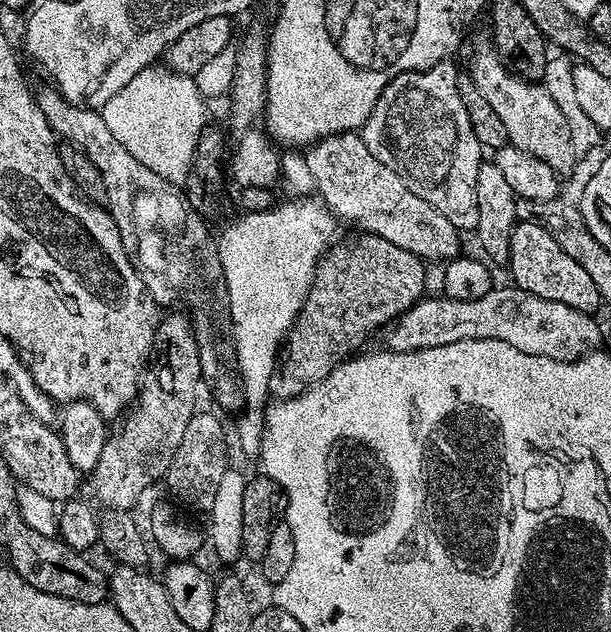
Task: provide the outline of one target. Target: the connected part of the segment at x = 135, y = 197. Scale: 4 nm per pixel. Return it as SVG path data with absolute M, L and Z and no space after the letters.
M57 87L37 89L36 99L48 126L55 137L61 138L67 145L74 145L92 162L92 166L103 176L105 189L108 190L108 200L105 207L116 222L120 230L120 238L128 249L144 286L152 294L152 298L159 306L166 306L173 296L179 296L188 309L190 323L194 325L196 346L200 350L200 370L202 379L208 385L214 384L214 396L222 408L234 408L242 400L242 385L238 362L234 354L234 345L227 335L228 324L224 319L224 300L220 295L220 281L222 278L223 257L220 248L214 245L210 237L210 228L205 224L203 213L196 211L190 204L189 195L180 190L179 185L169 184L160 174L152 174L144 162L136 162L116 137L108 124L104 122L101 111L97 108L88 108L80 104L70 104L66 97L61 96Z

